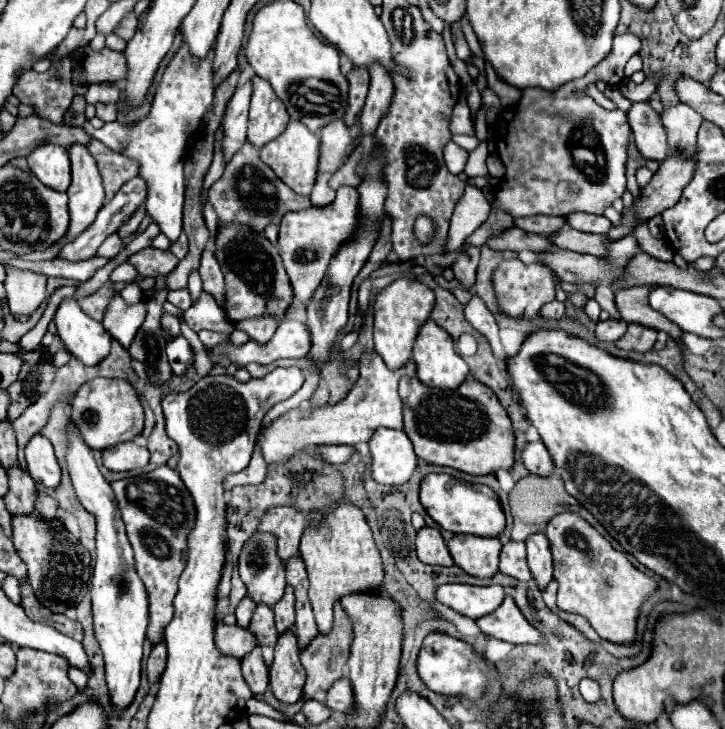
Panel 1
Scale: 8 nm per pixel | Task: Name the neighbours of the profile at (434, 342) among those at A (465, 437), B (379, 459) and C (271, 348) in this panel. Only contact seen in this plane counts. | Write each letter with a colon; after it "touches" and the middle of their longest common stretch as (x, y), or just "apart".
A: touches (441, 388)
B: apart
C: apart

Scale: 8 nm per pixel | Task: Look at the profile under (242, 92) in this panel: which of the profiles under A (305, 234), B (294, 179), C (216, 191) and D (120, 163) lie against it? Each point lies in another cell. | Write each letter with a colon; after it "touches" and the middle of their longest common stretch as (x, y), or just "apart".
A: apart
B: apart
C: touches (236, 152)
D: apart

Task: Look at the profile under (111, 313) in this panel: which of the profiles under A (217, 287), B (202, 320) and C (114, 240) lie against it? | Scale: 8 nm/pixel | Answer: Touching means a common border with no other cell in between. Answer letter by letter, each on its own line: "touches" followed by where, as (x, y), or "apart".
A: apart
B: apart
C: apart

